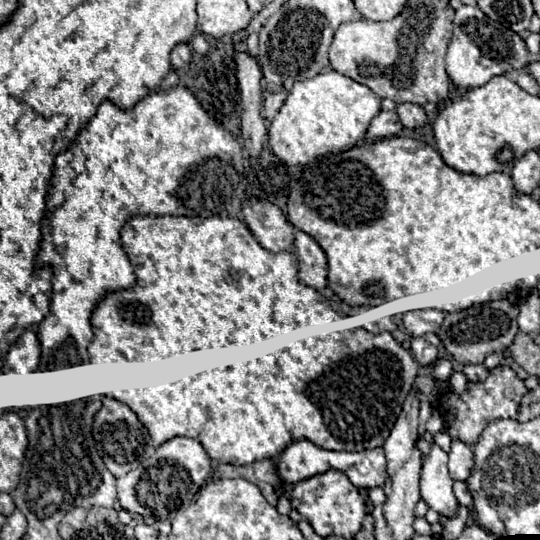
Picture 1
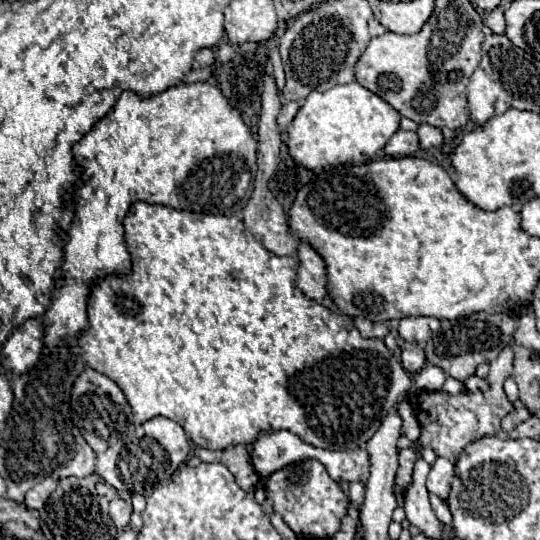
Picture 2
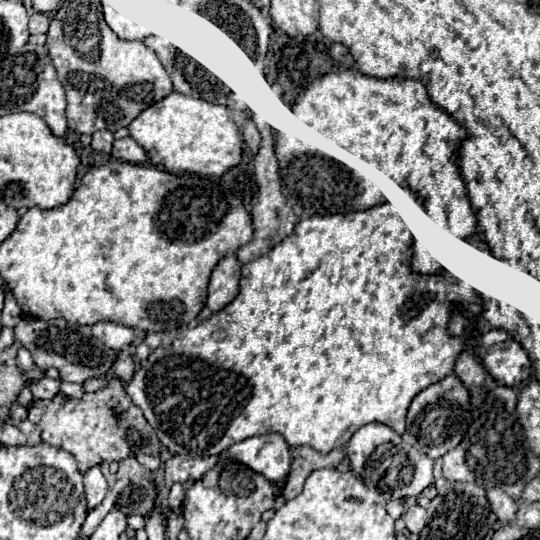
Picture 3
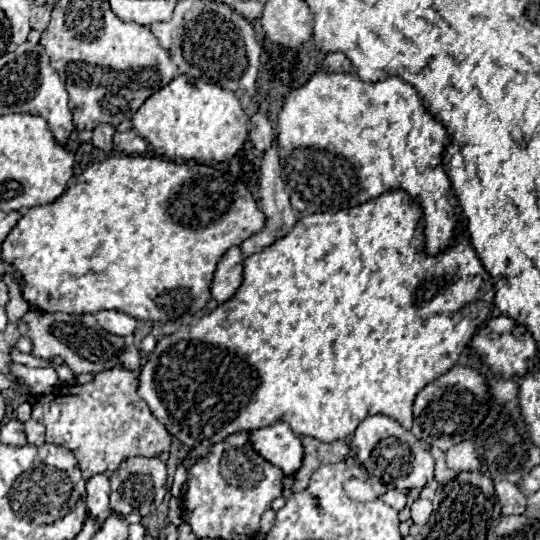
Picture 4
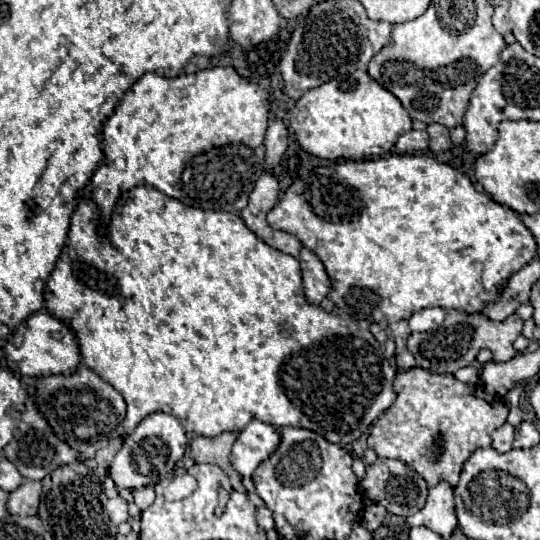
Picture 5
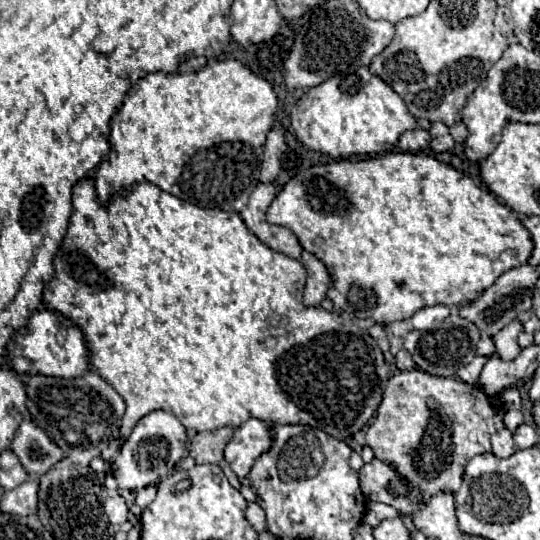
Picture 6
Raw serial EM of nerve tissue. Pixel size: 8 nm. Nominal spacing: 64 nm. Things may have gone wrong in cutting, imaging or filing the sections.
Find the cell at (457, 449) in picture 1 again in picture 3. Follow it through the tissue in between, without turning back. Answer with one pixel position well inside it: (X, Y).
(95, 486)

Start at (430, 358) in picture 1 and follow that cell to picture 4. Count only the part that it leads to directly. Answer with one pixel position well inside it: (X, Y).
(131, 359)

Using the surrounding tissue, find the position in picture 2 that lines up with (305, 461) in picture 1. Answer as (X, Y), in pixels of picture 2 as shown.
(285, 455)

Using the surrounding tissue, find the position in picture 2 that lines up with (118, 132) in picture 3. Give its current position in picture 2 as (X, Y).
(416, 125)

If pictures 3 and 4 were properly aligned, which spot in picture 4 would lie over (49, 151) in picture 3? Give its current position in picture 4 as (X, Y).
(50, 149)

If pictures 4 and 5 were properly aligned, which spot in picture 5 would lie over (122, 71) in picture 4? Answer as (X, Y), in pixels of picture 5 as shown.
(417, 71)

